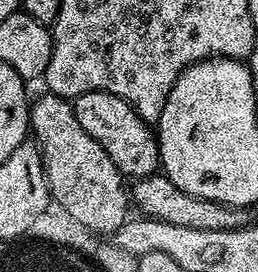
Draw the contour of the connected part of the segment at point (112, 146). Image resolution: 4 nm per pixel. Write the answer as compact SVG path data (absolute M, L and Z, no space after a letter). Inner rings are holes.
M90 91L76 96L71 106L82 129L110 155L124 177L135 181L161 170L160 144L153 128L122 97L109 91Z

